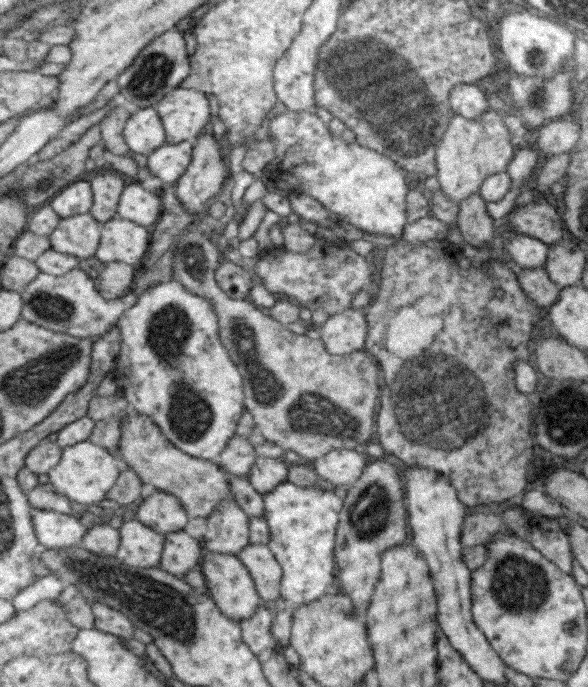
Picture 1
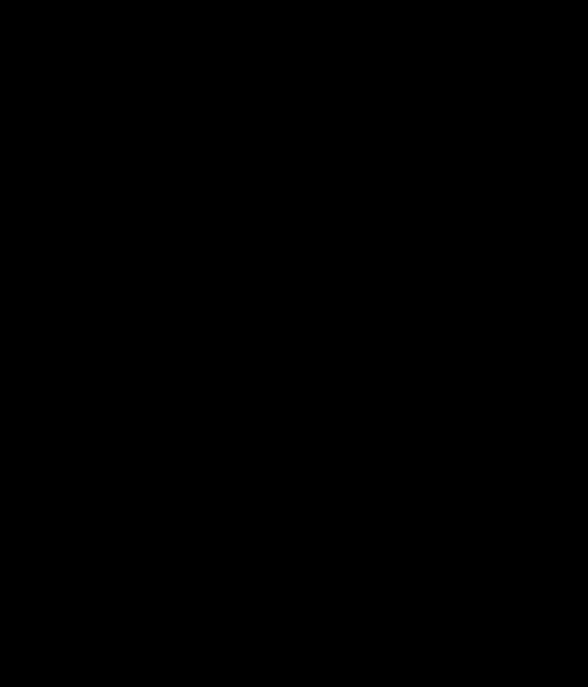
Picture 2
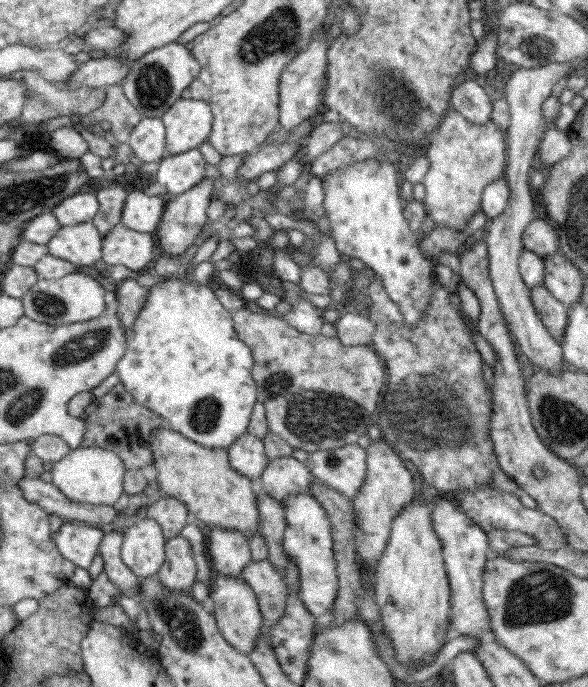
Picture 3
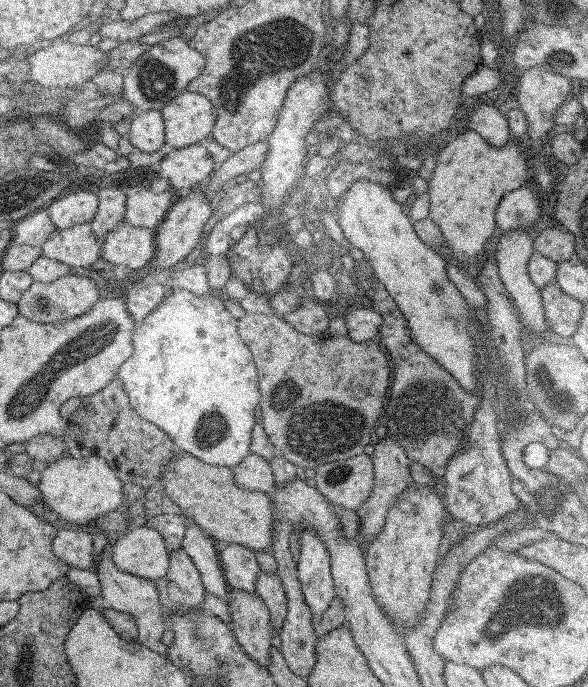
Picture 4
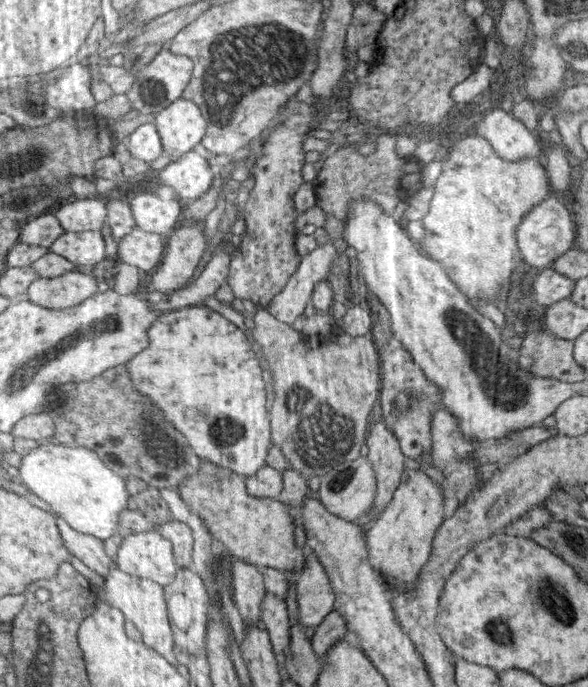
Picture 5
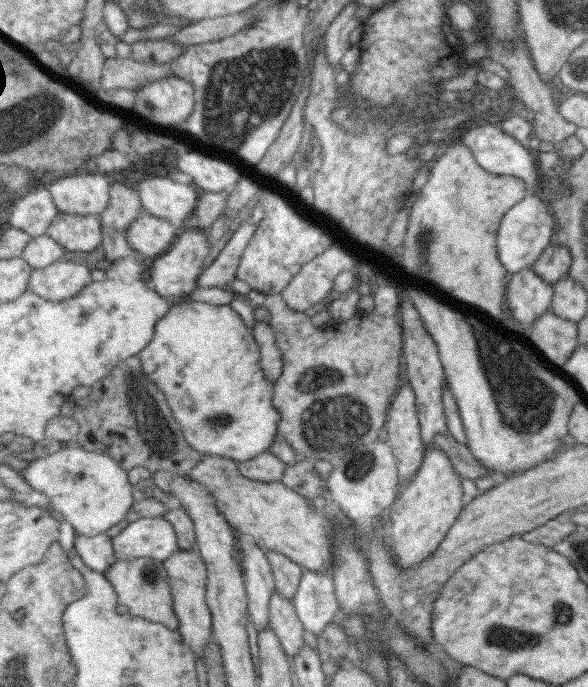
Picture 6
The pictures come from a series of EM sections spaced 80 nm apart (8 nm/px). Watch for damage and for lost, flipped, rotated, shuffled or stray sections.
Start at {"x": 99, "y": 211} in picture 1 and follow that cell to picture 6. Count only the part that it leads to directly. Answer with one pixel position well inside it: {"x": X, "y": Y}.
{"x": 124, "y": 205}

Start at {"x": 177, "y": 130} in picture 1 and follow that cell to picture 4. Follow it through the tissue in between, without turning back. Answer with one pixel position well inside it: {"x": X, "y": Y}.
{"x": 188, "y": 118}

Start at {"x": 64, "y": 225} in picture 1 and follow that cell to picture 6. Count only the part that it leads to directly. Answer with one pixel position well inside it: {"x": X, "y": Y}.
{"x": 75, "y": 232}

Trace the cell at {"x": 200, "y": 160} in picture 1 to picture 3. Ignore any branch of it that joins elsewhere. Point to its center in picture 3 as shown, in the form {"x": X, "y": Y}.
{"x": 184, "y": 216}

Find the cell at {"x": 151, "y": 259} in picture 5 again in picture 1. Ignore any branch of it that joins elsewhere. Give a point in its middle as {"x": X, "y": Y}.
{"x": 121, "y": 241}

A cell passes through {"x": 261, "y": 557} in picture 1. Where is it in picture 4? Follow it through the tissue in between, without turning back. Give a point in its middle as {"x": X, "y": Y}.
{"x": 268, "y": 587}

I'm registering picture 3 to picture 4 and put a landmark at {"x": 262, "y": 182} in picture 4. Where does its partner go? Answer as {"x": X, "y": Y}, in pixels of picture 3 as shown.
{"x": 257, "y": 188}

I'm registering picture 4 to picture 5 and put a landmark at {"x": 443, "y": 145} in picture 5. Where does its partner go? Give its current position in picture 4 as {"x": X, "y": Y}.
{"x": 439, "y": 141}

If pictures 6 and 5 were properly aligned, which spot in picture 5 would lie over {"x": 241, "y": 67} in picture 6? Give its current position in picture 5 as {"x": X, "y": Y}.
{"x": 242, "y": 38}

